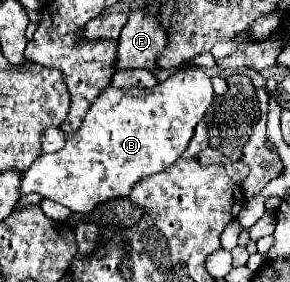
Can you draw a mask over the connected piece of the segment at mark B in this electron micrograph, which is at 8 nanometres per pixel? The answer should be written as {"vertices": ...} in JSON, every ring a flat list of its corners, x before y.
{"vertices":[[203,68,179,70,177,74,171,74,165,82,159,82,153,88,117,90,109,86,93,102,79,130,67,140,65,150,53,154,41,154,37,162,33,162,33,166,27,172,23,172,21,196,37,192,41,194,41,198,53,200,57,204,67,206,71,212,81,212,81,214,91,212,97,204,107,202,111,198,129,196,135,182,169,168,185,152,197,122,205,116,211,102,213,102,213,86,211,78,205,74]]}

